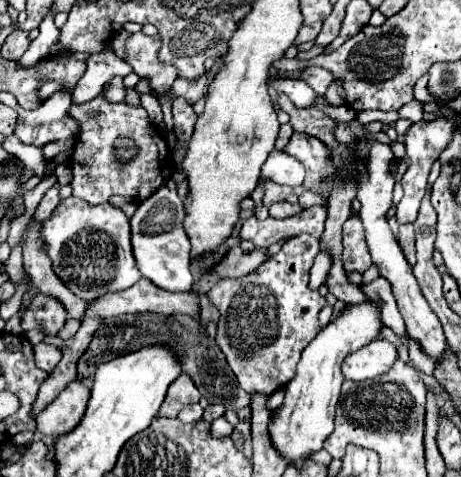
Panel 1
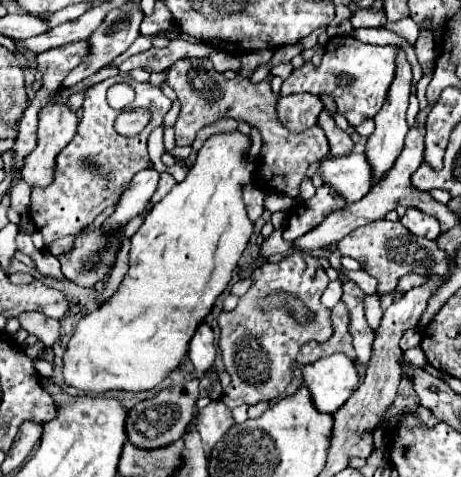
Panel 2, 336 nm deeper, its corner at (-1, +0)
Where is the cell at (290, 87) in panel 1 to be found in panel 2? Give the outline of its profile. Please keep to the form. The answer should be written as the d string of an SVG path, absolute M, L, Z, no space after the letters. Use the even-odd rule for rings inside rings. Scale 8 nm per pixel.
M295 93L281 97L277 103L277 117L291 127L291 131L305 131L317 123L317 117L323 109L323 99L311 93Z

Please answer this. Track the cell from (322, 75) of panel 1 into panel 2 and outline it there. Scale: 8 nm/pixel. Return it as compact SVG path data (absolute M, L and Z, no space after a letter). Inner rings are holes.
M179 59L167 71L167 85L177 93L181 103L181 113L175 123L175 143L177 145L191 145L197 131L217 117L233 117L237 121L247 121L261 131L263 137L263 151L259 157L259 169L255 175L255 183L263 189L275 189L277 193L285 193L295 197L299 193L299 183L305 177L305 171L311 163L317 163L329 155L329 143L319 125L295 133L287 129L277 117L277 101L279 93L271 91L269 79L261 83L251 83L249 79L235 77L227 81L221 73L213 69L209 59ZM193 73L193 81L191 81Z

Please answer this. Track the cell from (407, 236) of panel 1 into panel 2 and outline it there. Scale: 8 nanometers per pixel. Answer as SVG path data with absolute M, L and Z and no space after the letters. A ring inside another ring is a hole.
M409 273L409 275L405 275L405 277L401 277L399 279L399 291L409 291L409 289L413 289L413 287L417 287L417 285L421 285L421 283L425 283L425 279L421 277L421 275L417 275L417 273Z

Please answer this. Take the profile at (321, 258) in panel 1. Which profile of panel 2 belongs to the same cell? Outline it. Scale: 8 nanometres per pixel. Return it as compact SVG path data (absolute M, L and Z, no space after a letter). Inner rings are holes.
M351 153L345 157L327 157L319 163L317 173L323 183L337 191L345 205L357 203L371 189L371 171L363 153Z

